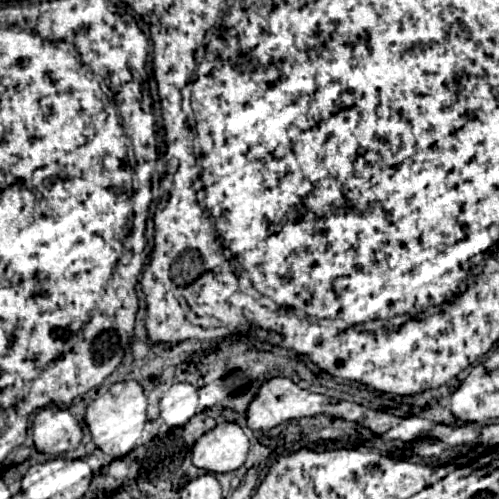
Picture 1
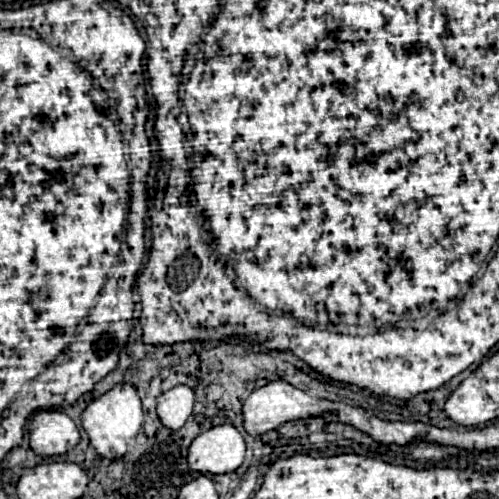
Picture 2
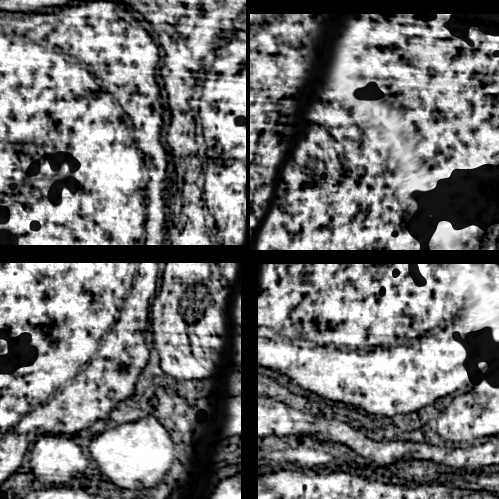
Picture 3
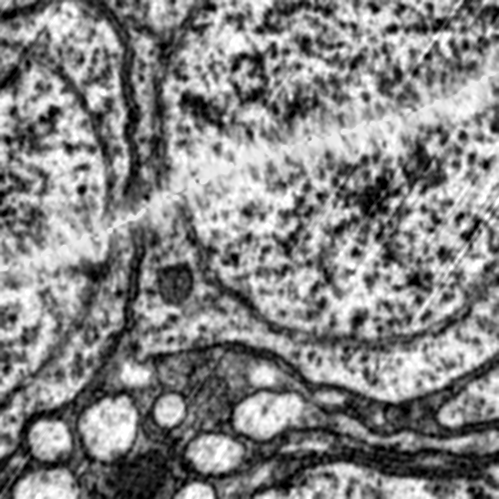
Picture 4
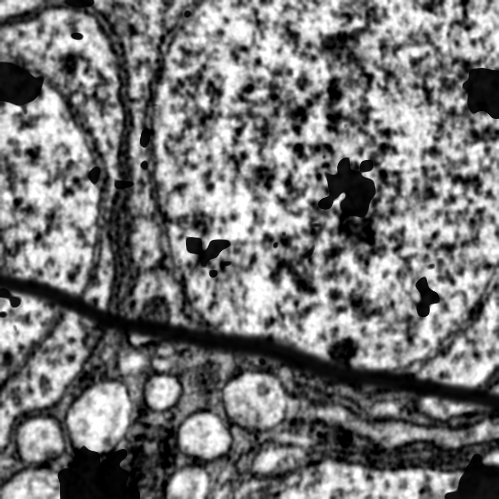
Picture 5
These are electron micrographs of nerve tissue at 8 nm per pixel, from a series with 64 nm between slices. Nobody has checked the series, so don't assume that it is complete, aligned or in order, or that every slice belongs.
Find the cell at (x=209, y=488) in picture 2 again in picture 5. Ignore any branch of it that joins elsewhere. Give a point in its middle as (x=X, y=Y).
(x=187, y=489)

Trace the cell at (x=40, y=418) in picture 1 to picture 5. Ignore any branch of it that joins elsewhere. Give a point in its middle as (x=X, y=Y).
(x=40, y=440)

